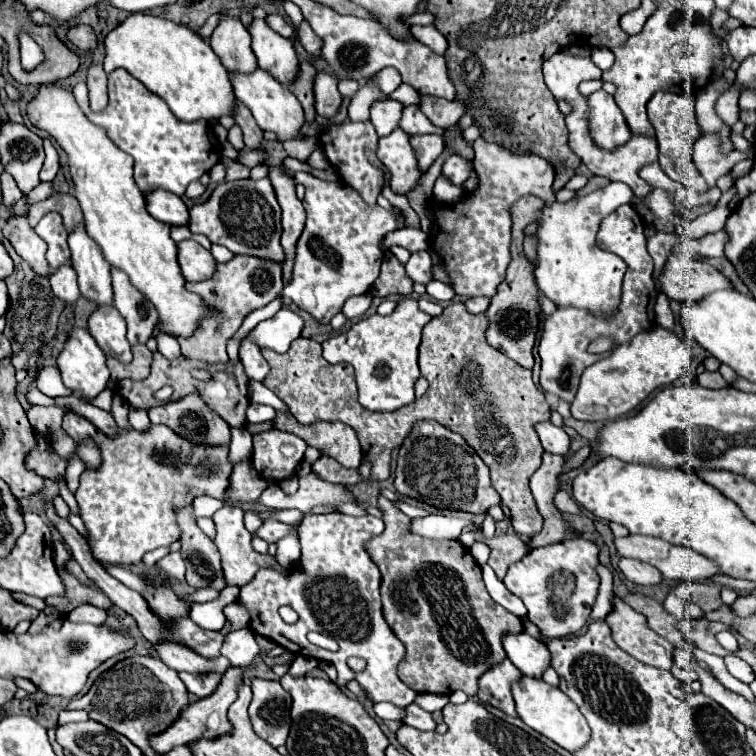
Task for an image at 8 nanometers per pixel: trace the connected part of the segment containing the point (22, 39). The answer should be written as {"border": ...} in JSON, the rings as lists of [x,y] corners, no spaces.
{"border":[[[27,32],[19,34],[19,56],[21,56],[21,66],[27,72],[35,70],[45,58],[43,50],[39,48],[39,44]]]}

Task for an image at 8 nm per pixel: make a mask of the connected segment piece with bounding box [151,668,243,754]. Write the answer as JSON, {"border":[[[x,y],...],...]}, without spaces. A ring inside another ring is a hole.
{"border":[[[229,668],[225,672],[223,682],[217,688],[217,692],[211,694],[209,698],[193,702],[187,710],[183,710],[181,716],[179,716],[179,720],[173,726],[169,726],[163,734],[157,734],[157,736],[151,738],[151,746],[157,752],[167,754],[175,746],[187,746],[187,744],[191,744],[193,740],[199,740],[199,738],[213,740],[213,738],[219,738],[219,736],[225,736],[227,732],[231,732],[231,722],[227,720],[227,710],[237,700],[237,688],[239,688],[241,680],[243,680],[243,670],[241,668]]]}

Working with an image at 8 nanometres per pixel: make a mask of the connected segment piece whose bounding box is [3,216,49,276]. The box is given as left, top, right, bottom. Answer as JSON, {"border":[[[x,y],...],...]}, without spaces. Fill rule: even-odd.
{"border":[[[11,216],[3,228],[3,236],[13,244],[15,252],[29,262],[39,276],[49,276],[49,264],[45,260],[47,244],[35,234],[25,216]]]}

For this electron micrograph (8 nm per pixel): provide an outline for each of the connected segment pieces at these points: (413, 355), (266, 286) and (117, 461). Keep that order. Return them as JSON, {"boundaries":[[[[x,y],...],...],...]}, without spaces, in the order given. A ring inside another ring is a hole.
{"boundaries":[[[[401,298],[389,316],[373,314],[359,320],[349,330],[339,332],[323,342],[323,358],[331,364],[347,362],[355,368],[359,386],[359,404],[367,410],[397,410],[415,400],[415,382],[421,376],[417,364],[417,350],[421,344],[421,330],[431,320],[421,312],[417,300]]],[[[233,256],[231,262],[217,264],[215,272],[211,278],[195,284],[187,284],[189,292],[195,292],[203,298],[203,302],[217,312],[217,316],[205,316],[199,322],[199,328],[195,330],[195,336],[189,338],[177,338],[181,346],[181,354],[187,358],[195,358],[201,362],[227,362],[227,352],[225,352],[225,342],[237,332],[241,326],[243,318],[261,308],[267,306],[271,300],[279,298],[279,292],[283,290],[281,282],[281,264],[273,260],[263,260],[257,256]]],[[[75,412],[65,414],[63,428],[75,442],[91,436],[103,454],[103,464],[99,470],[85,470],[81,474],[81,484],[75,494],[81,508],[81,518],[89,530],[93,554],[103,564],[139,564],[147,552],[177,542],[179,524],[175,520],[175,510],[185,508],[197,496],[211,496],[223,502],[227,500],[229,476],[233,472],[233,464],[229,460],[229,444],[223,444],[223,448],[207,448],[207,444],[189,442],[163,424],[151,424],[145,432],[135,428],[117,428],[115,436],[107,436],[95,424]]]]}

